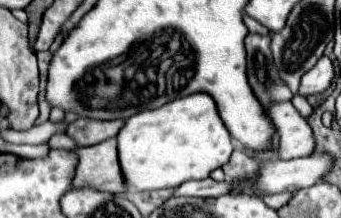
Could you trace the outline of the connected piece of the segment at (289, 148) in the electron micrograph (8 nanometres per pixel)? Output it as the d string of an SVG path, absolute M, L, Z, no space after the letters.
M274 101L268 113L278 129L280 159L306 157L316 149L316 141L308 121L294 109L290 101Z

